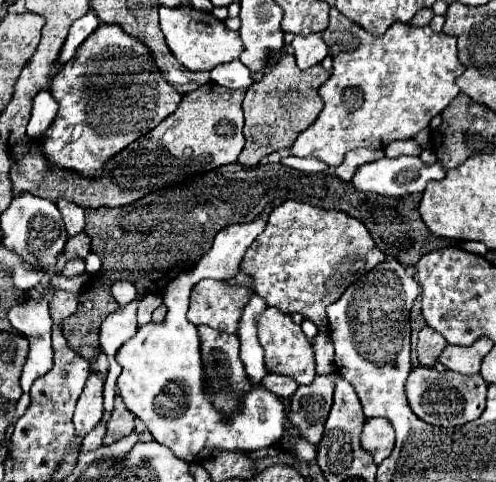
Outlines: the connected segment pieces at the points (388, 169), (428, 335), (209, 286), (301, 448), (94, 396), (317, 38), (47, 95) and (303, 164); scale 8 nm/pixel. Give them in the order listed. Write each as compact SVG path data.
M399 156L399 158L381 158L369 164L363 164L355 170L351 184L355 190L359 192L375 192L379 196L407 196L407 194L415 194L415 192L423 192L429 180L441 180L445 176L445 172L441 170L439 164L427 166L423 164L417 156Z
M429 326L421 328L419 342L417 342L419 364L423 364L423 366L435 366L435 362L437 362L437 358L443 352L445 346L447 346L447 342L441 338L439 332L435 332Z
M205 278L191 290L189 322L235 334L243 302L247 302L247 290L241 286L225 286L221 280Z
M299 440L295 448L297 448L297 450L293 452L293 456L297 456L299 460L303 460L303 462L311 462L311 460L315 458L315 448L313 448L309 442Z
M97 374L87 378L85 390L79 396L73 424L75 424L75 442L81 440L99 424L103 416L103 380Z
M321 34L295 36L291 46L293 46L293 54L297 58L297 66L299 68L311 68L311 66L319 64L327 56L327 52L329 52L329 48L323 42Z
M47 88L37 92L31 100L31 118L27 126L27 136L41 136L53 122L57 114L57 100Z
M285 156L285 158L281 158L281 164L291 166L291 168L295 168L295 170L299 170L299 172L305 172L305 174L309 174L309 172L325 172L325 170L327 170L327 164L323 164L323 162L315 160L315 158Z

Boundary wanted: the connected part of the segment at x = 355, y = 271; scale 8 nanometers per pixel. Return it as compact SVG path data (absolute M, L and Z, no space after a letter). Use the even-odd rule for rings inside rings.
M283 202L271 212L265 230L247 250L241 268L253 276L255 292L265 298L267 306L285 314L299 312L321 330L327 328L327 306L337 302L349 284L383 260L385 254L377 250L363 222L337 210Z

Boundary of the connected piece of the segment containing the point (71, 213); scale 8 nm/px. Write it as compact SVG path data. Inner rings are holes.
M59 198L59 202L55 202L61 216L63 216L63 222L65 222L65 228L67 228L67 234L73 236L73 234L79 234L85 226L85 216L83 216L83 208L79 208L77 204L71 204L63 198Z

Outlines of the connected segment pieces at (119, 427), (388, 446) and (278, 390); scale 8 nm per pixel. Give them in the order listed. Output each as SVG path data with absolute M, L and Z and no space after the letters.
M117 396L115 398L115 410L111 414L111 418L107 420L107 432L105 432L105 438L103 438L103 444L113 444L117 442L119 438L127 436L133 432L133 420L135 416L123 406L123 400Z
M367 418L361 432L361 446L369 452L375 464L381 464L393 450L395 432L387 418Z
M268 373L262 382L268 390L285 398L289 398L298 388L298 384L293 378L279 374Z

